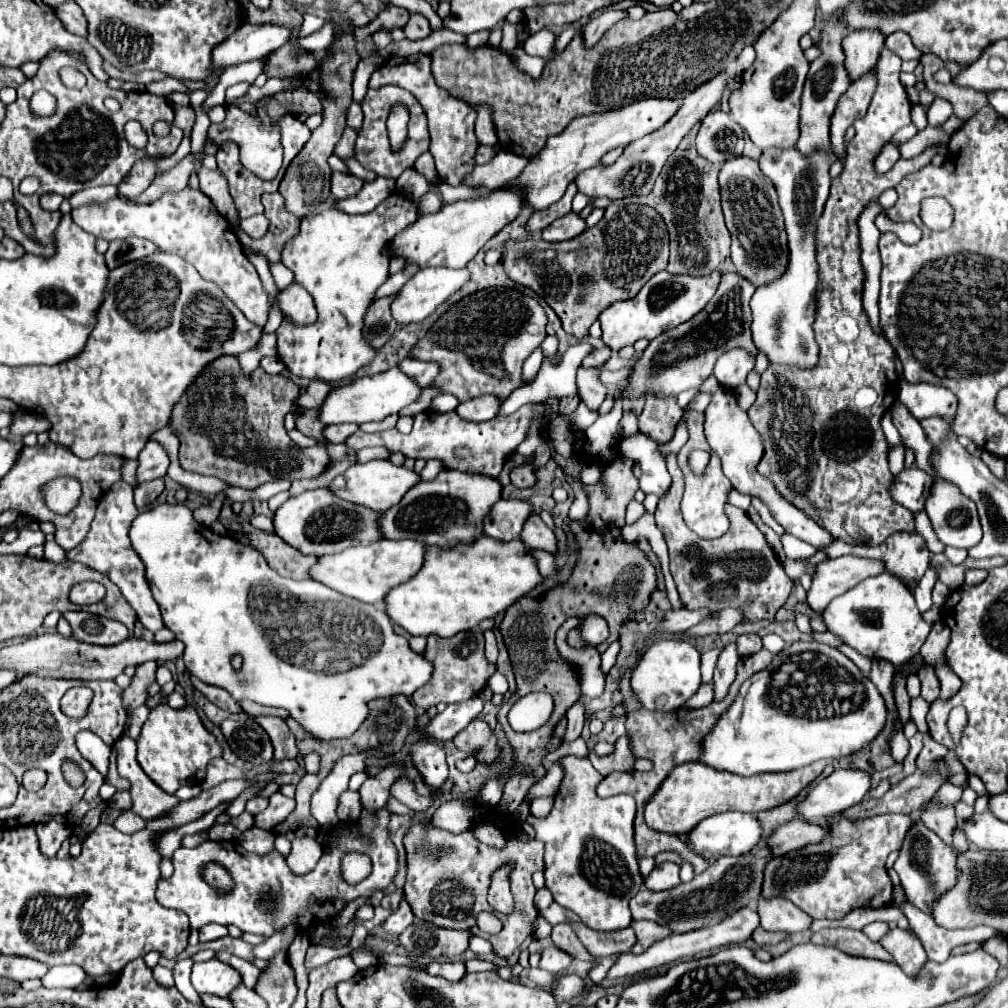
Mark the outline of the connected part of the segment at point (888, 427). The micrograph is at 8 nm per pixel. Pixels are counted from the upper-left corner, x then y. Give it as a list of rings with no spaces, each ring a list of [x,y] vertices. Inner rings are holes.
[[[886,412],[880,423],[888,443],[895,444],[896,446],[904,446],[896,427],[892,423],[890,413]]]

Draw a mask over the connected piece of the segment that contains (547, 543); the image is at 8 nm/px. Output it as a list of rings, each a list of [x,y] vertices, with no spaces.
[[[534,514],[534,518],[530,518],[530,522],[526,522],[520,540],[526,542],[526,546],[530,546],[532,550],[546,550],[550,554],[558,554],[558,546],[556,546],[556,534],[542,522],[542,518],[538,514]]]

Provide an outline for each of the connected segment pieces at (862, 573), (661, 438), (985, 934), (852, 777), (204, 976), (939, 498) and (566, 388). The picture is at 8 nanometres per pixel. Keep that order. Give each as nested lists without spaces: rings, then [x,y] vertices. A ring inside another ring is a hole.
[[[856,556],[826,558],[816,566],[812,586],[806,592],[806,602],[816,614],[822,614],[836,596],[852,590],[858,582],[878,574],[882,574],[882,562],[870,562],[868,558]]]
[[[646,392],[646,404],[638,418],[638,428],[656,442],[668,442],[674,436],[674,422],[682,418],[684,410],[678,406],[676,396],[662,398],[656,392]]]
[[[908,902],[902,906],[902,910],[904,910],[906,918],[910,920],[910,928],[914,928],[914,932],[920,936],[928,958],[934,962],[944,962],[950,956],[952,948],[956,948],[958,944],[964,944],[966,940],[984,942],[992,936],[1000,936],[998,930],[992,930],[986,926],[978,926],[978,928],[970,928],[970,930],[944,930],[944,928],[936,926],[936,922],[926,912],[914,908]]]
[[[858,768],[834,770],[818,786],[812,788],[808,798],[798,806],[798,814],[806,820],[834,816],[858,802],[870,790],[870,772]]]
[[[220,960],[196,962],[190,980],[198,994],[214,994],[220,998],[230,998],[230,992],[242,982],[240,972]]]
[[[936,478],[934,494],[930,494],[930,498],[926,500],[926,512],[928,512],[930,520],[932,520],[936,536],[946,546],[968,550],[968,548],[972,548],[972,546],[976,546],[980,542],[982,526],[980,526],[980,518],[978,518],[976,506],[956,486],[950,486],[948,482],[942,482],[940,478]]]
[[[580,341],[570,346],[558,362],[552,358],[544,358],[544,364],[538,372],[538,378],[532,384],[526,384],[522,388],[516,388],[510,398],[504,400],[500,414],[512,414],[518,410],[518,406],[526,402],[544,402],[548,398],[558,398],[558,396],[578,396],[576,390],[576,370],[582,366],[582,360],[594,350],[594,346]]]

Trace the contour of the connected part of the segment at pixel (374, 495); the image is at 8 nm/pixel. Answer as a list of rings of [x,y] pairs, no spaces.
[[[372,460],[366,464],[352,464],[344,474],[334,478],[334,482],[330,484],[330,490],[334,490],[340,498],[346,498],[348,502],[370,506],[372,510],[378,510],[382,514],[390,506],[398,504],[402,496],[418,482],[420,482],[420,476],[414,470],[408,470],[404,466],[394,466],[390,460]]]

